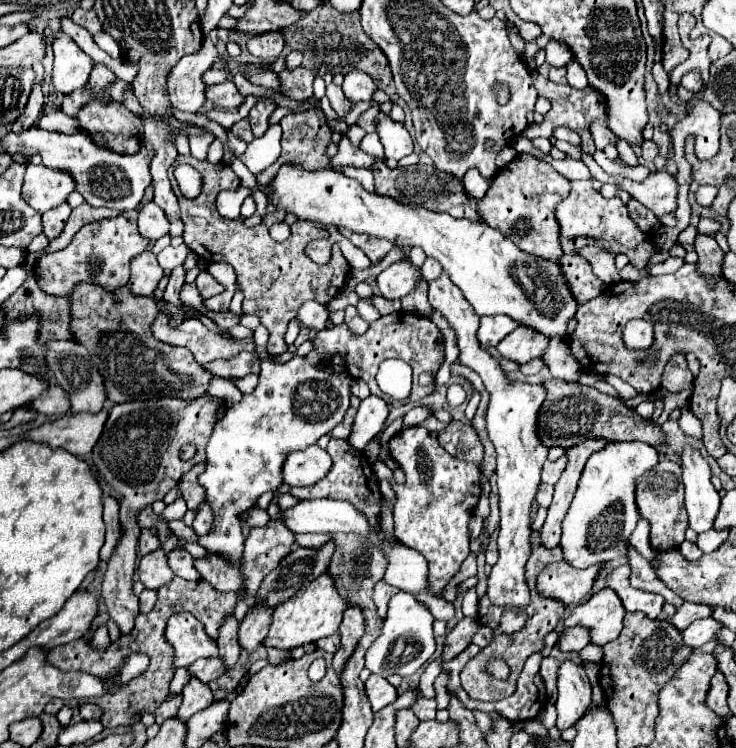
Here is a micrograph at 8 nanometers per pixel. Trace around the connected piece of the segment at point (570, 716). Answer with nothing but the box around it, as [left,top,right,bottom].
[556,660,592,732]

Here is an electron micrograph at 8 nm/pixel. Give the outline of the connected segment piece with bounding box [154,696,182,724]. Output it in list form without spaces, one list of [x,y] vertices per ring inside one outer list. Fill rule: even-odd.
[[[174,696],[174,698],[168,698],[166,702],[162,702],[162,704],[158,706],[158,710],[154,712],[156,724],[162,724],[164,720],[174,718],[176,712],[178,712],[178,708],[180,708],[180,704],[182,704],[182,696]]]

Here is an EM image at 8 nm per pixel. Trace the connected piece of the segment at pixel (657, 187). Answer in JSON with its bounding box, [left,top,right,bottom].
[581,152,678,216]

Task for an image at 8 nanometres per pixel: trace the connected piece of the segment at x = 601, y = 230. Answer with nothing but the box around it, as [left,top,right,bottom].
[556,180,648,248]

